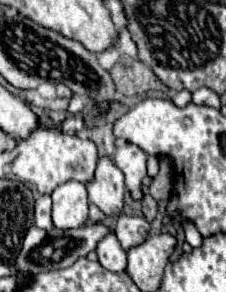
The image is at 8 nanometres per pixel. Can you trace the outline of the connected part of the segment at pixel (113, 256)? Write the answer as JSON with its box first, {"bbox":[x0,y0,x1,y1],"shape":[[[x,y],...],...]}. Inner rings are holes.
{"bbox":[95,233,127,271],"shape":[[[109,233],[109,237],[103,237],[97,243],[95,253],[99,257],[99,263],[105,269],[109,269],[109,271],[125,271],[125,267],[127,267],[127,253],[119,245],[115,233]]]}

